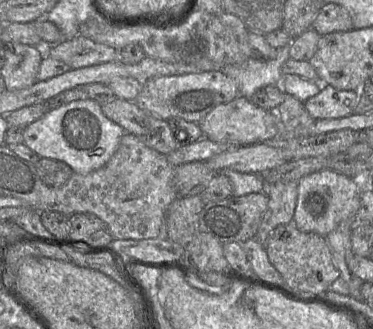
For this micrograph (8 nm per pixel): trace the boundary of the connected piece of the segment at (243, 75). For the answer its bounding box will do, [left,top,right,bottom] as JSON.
[220,45,290,99]

